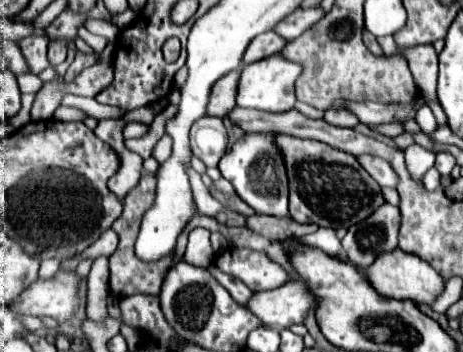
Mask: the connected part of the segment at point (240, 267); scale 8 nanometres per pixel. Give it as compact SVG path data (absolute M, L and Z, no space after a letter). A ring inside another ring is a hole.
M227 248L215 258L215 262L223 272L243 280L253 292L273 290L287 282L287 272L265 252L255 252L249 248Z

